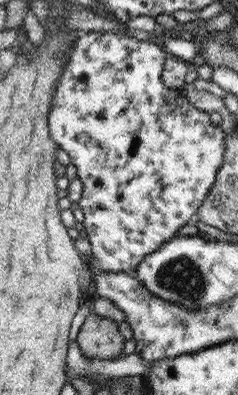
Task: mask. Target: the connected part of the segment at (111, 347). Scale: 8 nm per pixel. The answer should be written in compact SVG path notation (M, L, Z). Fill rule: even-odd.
M87 312L87 318L79 330L77 343L82 353L101 360L115 359L123 351L123 336L117 330L117 324L99 317L93 312ZM113 330L117 334L113 334Z

